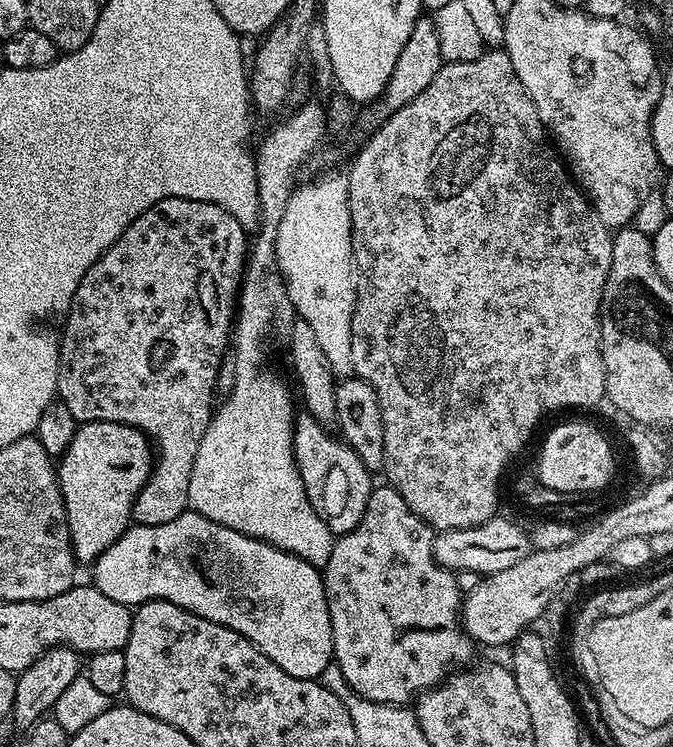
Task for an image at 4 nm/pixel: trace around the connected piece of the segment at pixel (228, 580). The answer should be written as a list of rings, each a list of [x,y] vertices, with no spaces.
[[[191,510],[184,512],[174,522],[162,526],[132,524],[91,565],[91,583],[106,598],[129,606],[139,606],[151,600],[174,602],[210,622],[218,622],[245,636],[262,650],[286,674],[299,680],[320,677],[328,664],[333,663],[332,627],[330,610],[326,602],[324,577],[321,569],[298,558],[293,552],[284,552],[265,540],[230,530],[218,522],[210,522],[202,514]]]

